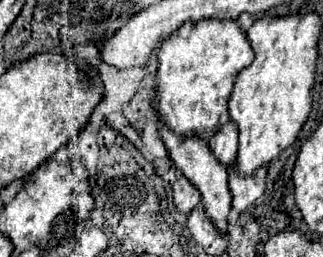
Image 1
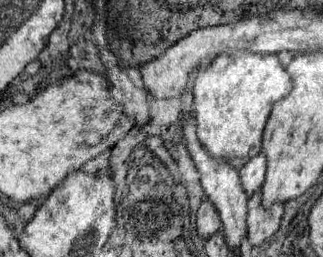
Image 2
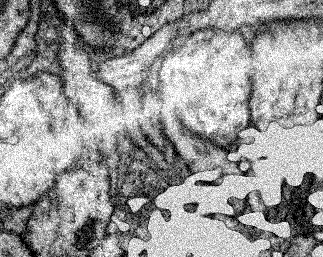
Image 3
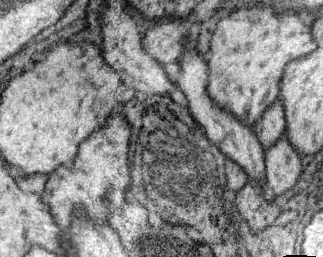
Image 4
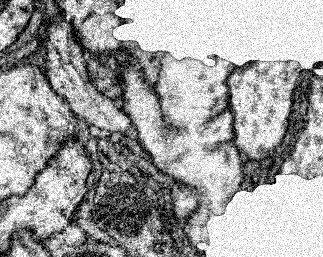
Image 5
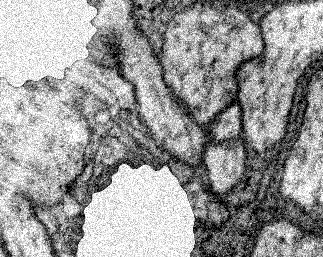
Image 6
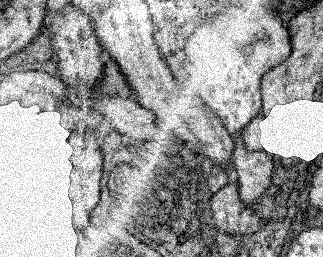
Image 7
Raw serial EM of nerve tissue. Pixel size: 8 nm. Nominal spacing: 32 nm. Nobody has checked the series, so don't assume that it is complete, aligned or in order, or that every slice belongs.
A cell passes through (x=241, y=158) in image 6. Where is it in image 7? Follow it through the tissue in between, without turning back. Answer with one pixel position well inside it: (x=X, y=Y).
(x=254, y=171)

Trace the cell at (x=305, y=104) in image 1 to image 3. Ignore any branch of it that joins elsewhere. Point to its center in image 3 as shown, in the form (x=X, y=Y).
(x=286, y=107)

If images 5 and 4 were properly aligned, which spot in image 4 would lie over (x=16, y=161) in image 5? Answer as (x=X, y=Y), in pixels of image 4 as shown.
(x=61, y=134)

